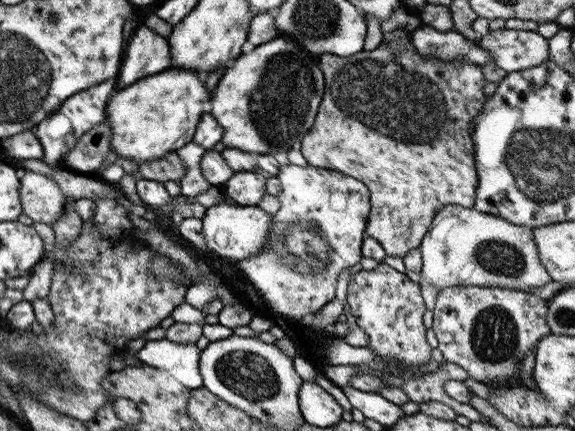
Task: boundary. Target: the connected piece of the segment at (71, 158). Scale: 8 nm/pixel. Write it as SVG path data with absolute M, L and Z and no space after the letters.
M106 121L91 128L74 145L61 161L61 166L78 174L98 175L98 169L104 164L104 159L111 151L111 126Z

